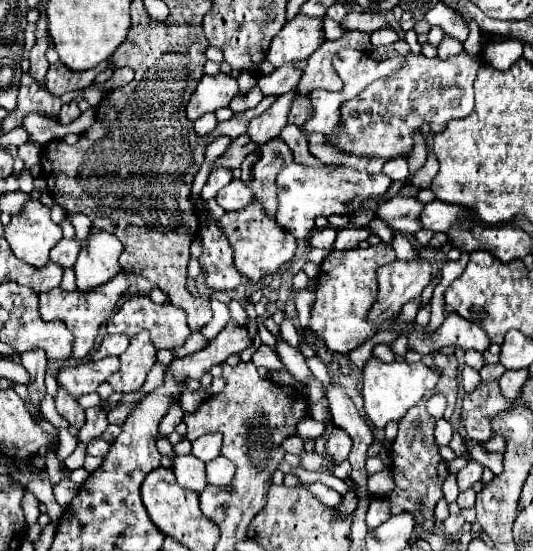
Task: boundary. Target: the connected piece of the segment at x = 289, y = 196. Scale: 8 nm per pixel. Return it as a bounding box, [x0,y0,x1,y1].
[275,163,391,239]

